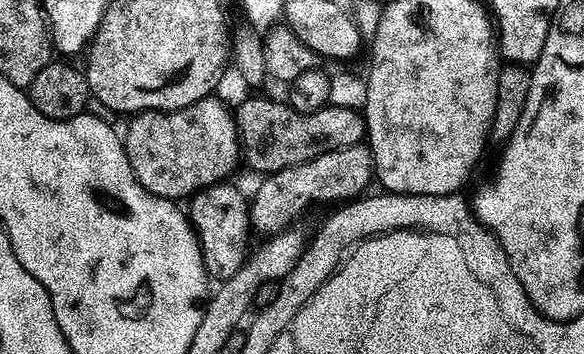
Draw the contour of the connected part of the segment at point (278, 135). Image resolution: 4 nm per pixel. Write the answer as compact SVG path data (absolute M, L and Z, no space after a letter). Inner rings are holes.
M252 94L249 100L242 101L240 109L237 107L234 115L237 120L237 131L240 134L243 163L245 165L248 163L254 171L260 172L259 174L271 174L283 168L298 166L318 154L326 154L330 150L342 150L346 146L359 144L365 139L364 118L355 108L329 103L313 112L299 112L287 102L271 99L264 94L261 96L254 95L258 94Z

